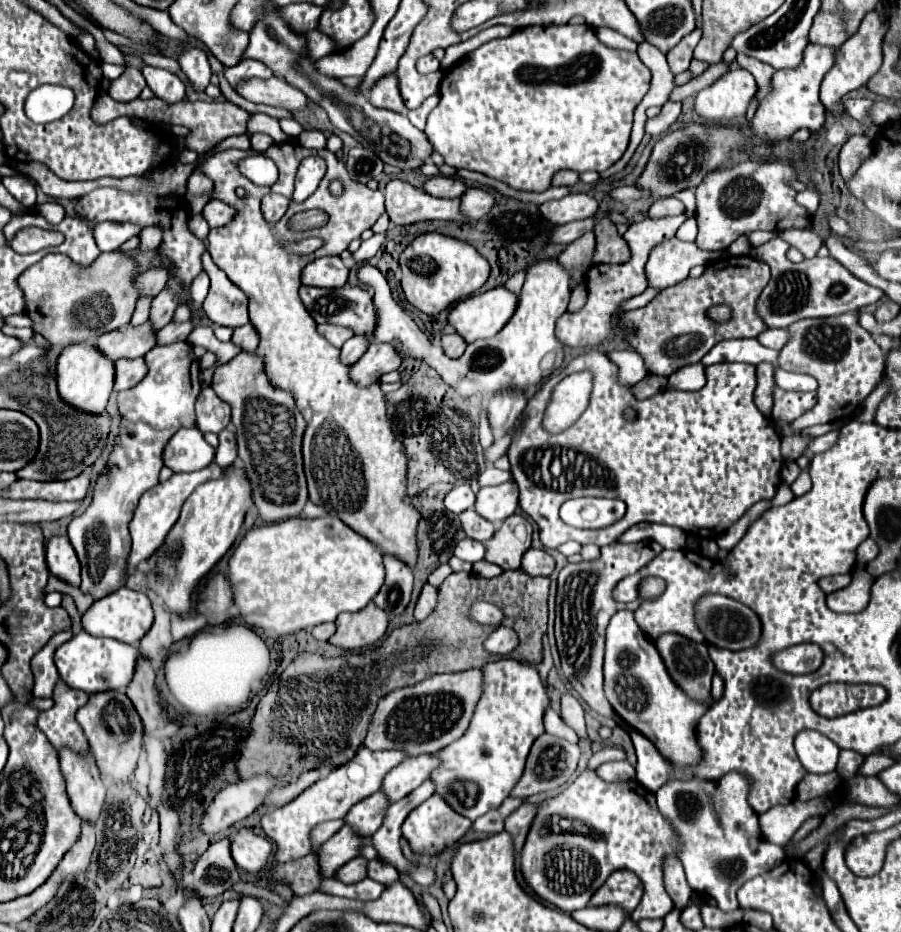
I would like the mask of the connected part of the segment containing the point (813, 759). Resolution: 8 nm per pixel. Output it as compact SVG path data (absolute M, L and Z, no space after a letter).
M804 730L796 736L796 752L806 772L820 774L836 770L840 748L820 732Z

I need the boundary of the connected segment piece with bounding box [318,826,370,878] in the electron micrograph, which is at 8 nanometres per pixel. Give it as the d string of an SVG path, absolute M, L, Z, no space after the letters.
M342 826L328 842L320 846L318 854L318 864L320 864L320 874L324 878L334 876L334 872L344 866L348 860L358 856L358 850L362 844L368 844L368 838L360 838L350 826Z

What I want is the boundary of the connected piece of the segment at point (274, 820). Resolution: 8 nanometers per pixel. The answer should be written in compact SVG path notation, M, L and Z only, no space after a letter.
M362 746L358 750L358 754L348 764L344 764L340 768L334 768L326 778L320 778L318 782L314 782L310 788L306 788L290 804L286 804L282 808L268 810L262 816L260 826L266 832L266 836L276 844L274 858L278 862L290 862L290 860L296 860L296 858L302 858L302 856L310 854L310 830L320 822L344 818L344 814L356 802L360 802L360 800L368 798L370 794L378 792L380 782L384 780L384 776L394 766L398 766L404 758L406 758L406 754L400 754L398 750L372 752L372 750Z

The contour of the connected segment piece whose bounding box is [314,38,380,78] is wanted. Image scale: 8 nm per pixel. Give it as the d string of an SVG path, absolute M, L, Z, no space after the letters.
M362 38L352 48L346 48L316 60L314 62L316 70L332 78L364 76L368 70L368 64L372 64L372 58L376 56L378 44L380 44L380 38Z

